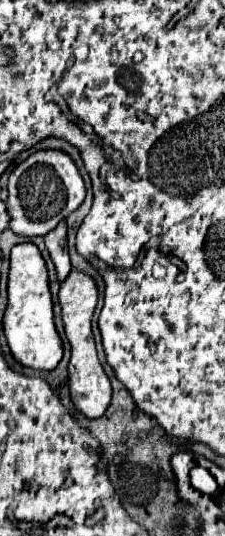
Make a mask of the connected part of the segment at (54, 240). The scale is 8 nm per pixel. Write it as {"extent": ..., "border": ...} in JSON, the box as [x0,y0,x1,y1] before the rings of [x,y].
{"extent":[44,220,72,282],"border":[[[60,220],[60,224],[52,232],[48,232],[48,236],[44,236],[44,242],[46,242],[46,248],[50,252],[50,258],[56,264],[58,280],[62,282],[72,270],[68,246],[66,246],[66,220]]]}

